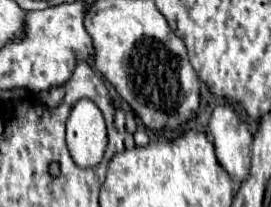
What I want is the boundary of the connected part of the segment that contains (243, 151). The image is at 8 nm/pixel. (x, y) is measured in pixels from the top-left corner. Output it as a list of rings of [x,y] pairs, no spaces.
[[[218,105],[212,111],[208,133],[216,149],[220,165],[228,171],[234,183],[242,183],[250,171],[250,143],[252,135],[244,121],[238,119],[230,105]]]

